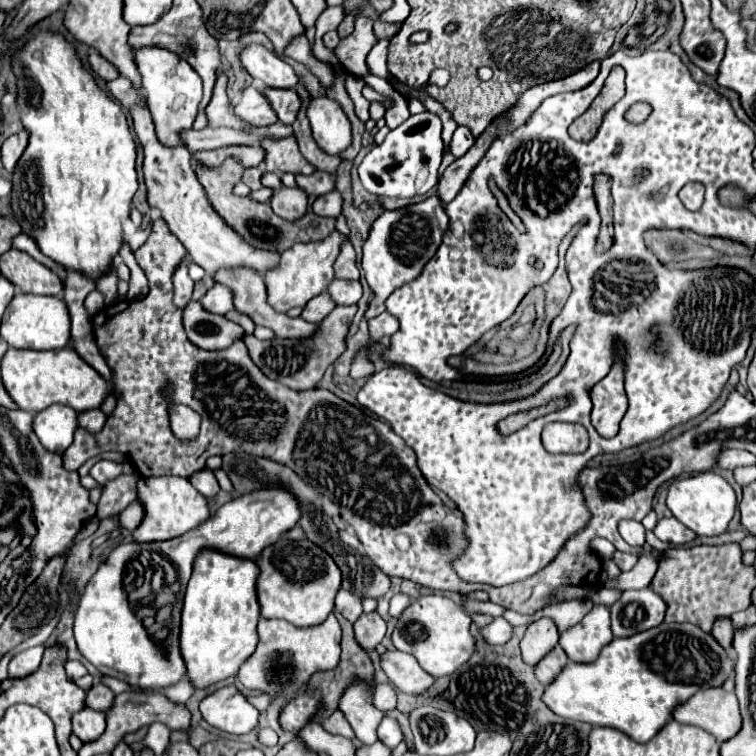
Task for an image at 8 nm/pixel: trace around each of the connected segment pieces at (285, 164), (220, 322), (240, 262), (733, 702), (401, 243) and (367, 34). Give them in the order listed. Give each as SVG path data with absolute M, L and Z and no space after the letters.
M286 137L282 141L262 141L260 145L266 149L266 161L264 161L266 171L272 171L276 175L284 173L310 175L316 171L316 167L302 157L296 137Z
M190 301L190 305L186 305L184 329L188 339L202 349L226 349L244 335L238 323L226 319L226 315L202 309L200 301Z
M144 107L130 109L134 119L134 131L138 141L144 147L144 179L148 187L148 203L150 207L160 209L162 219L166 219L172 233L182 241L190 259L200 265L208 275L216 275L220 269L240 269L248 267L258 273L266 273L280 263L280 253L266 251L250 245L236 229L232 229L210 205L204 187L198 183L196 173L190 165L190 151L186 147L166 147L158 141L154 131L154 121L150 111Z
M722 687L704 689L682 703L674 711L674 721L696 725L716 737L718 743L732 739L742 729L742 715L734 693L726 693Z
M430 195L420 203L384 211L372 225L370 235L364 243L364 257L362 257L362 269L366 273L366 281L374 291L374 299L368 305L368 311L364 315L376 317L384 311L384 299L394 291L394 287L412 281L420 275L422 267L434 257L438 251L444 233L448 231L448 215L444 211L444 205L438 195Z
M360 15L360 17L356 17L354 33L348 35L346 39L342 39L336 49L338 61L350 75L366 77L366 75L370 75L370 69L366 65L366 55L370 53L370 49L376 43L378 43L378 37L372 31L372 19Z

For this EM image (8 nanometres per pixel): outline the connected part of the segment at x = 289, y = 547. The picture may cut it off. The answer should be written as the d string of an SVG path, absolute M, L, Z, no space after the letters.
M284 537L260 553L258 565L260 577L256 589L262 617L284 619L296 627L312 627L324 623L334 611L334 599L342 583L342 573L334 559L316 543Z

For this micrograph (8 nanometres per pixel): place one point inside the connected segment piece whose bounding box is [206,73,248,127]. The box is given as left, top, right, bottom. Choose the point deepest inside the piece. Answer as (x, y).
(217, 113)

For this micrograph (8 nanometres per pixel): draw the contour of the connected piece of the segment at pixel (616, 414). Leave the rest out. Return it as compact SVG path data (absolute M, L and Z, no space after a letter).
M622 339L612 341L614 363L606 379L602 379L592 389L592 425L602 437L614 437L620 429L620 421L628 408L628 399L624 388L624 370L626 369L626 351L628 345Z

